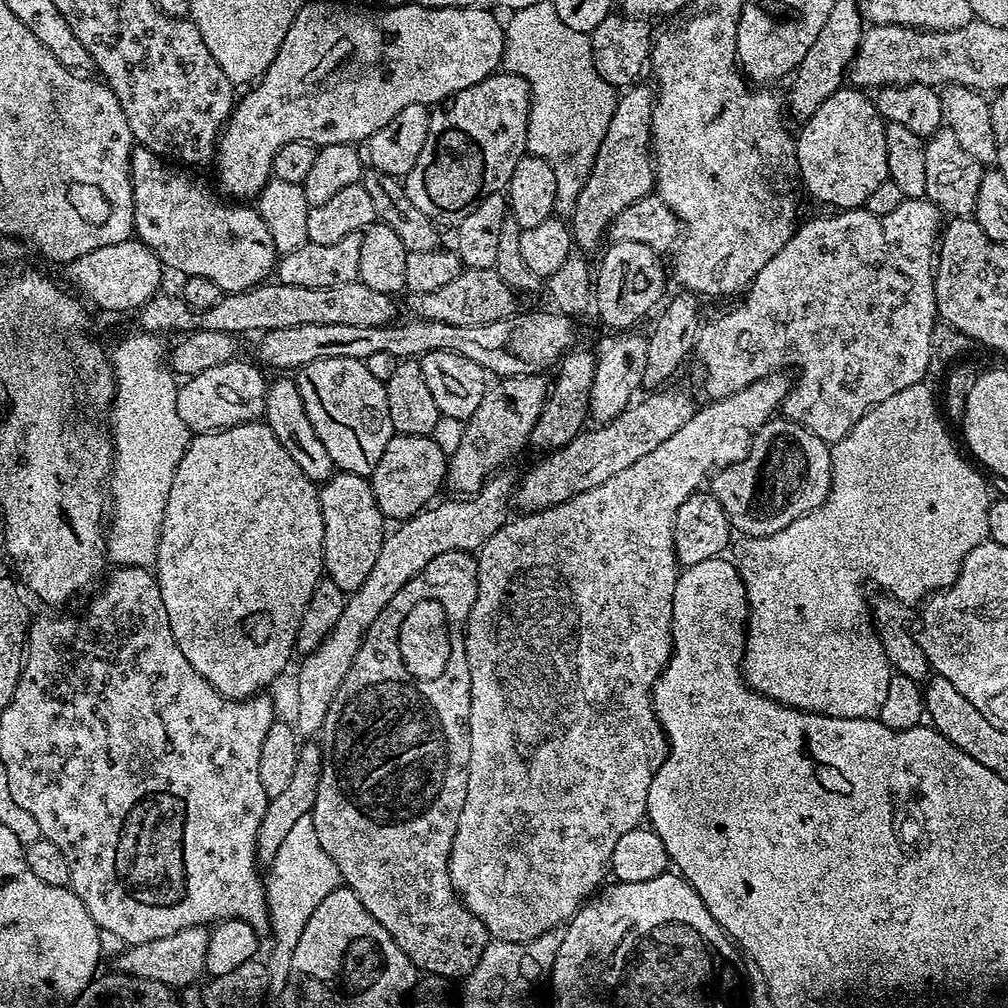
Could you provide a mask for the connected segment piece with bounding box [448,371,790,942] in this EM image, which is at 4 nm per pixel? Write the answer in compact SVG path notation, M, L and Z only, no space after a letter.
M783 371L771 372L769 376L764 379L754 382L750 386L735 392L734 394L724 398L716 398L708 404L697 410L690 418L690 422L686 422L686 426L682 426L678 430L674 430L674 434L670 434L670 438L666 438L666 442L662 442L662 446L658 446L654 450L650 450L650 454L646 454L646 458L638 458L638 462L634 462L634 466L626 466L626 470L622 470L622 474L614 474L614 478L609 478L607 482L602 482L602 486L594 486L594 490L586 490L582 494L578 494L574 498L570 498L566 502L562 502L553 508L544 508L540 512L529 512L521 515L521 520L513 519L511 522L505 523L504 527L498 529L496 533L485 542L483 548L478 552L478 563L480 569L478 570L478 594L474 598L474 606L470 610L470 618L466 625L464 634L464 641L466 642L466 658L470 666L470 722L468 723L468 733L470 734L470 766L468 767L468 785L466 786L466 802L462 806L462 814L458 818L458 830L454 834L454 842L452 843L452 853L448 859L448 869L452 878L452 884L455 885L456 891L465 906L472 911L477 918L486 926L489 937L505 940L506 942L522 942L524 940L533 940L543 934L543 932L551 932L559 929L565 922L571 920L573 914L580 909L580 905L585 903L601 887L600 875L603 872L609 871L612 863L612 855L614 854L614 842L618 842L618 838L622 838L622 834L626 834L630 830L641 827L642 821L645 819L648 811L648 795L650 794L650 782L654 782L654 774L658 774L658 770L662 766L662 762L668 756L668 738L665 736L663 730L660 728L660 723L652 711L652 685L655 684L656 679L660 677L660 671L664 669L667 664L669 655L672 650L672 611L674 610L674 586L676 585L676 577L678 575L678 565L676 562L676 551L674 550L674 518L678 514L678 506L682 506L682 502L686 502L696 492L701 491L705 487L704 479L711 474L712 468L720 468L719 470L727 470L733 466L739 465L741 460L746 458L748 447L752 444L752 437L762 425L768 420L773 419L772 412L781 407L784 399L788 396L790 391L790 380L788 380Z

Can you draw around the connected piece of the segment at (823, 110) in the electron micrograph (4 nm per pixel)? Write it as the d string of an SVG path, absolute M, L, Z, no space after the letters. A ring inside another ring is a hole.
M845 86L838 89L814 114L803 121L804 129L800 136L795 137L796 157L800 167L800 179L803 187L816 200L829 204L832 210L847 210L849 208L863 208L868 203L870 194L882 182L888 179L886 166L886 121L871 99L868 100L863 91L855 86Z

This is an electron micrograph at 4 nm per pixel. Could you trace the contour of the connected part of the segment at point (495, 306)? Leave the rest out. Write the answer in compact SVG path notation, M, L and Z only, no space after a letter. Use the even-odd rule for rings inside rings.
M464 268L454 282L432 290L430 294L413 295L412 308L417 317L434 322L450 322L454 326L474 326L498 322L517 311L517 293L506 284L494 268Z

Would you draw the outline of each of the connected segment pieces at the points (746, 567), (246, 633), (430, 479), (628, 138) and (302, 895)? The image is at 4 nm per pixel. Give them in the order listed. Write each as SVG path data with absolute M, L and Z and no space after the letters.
M921 382L908 386L906 390L900 390L898 394L894 394L894 398L886 398L886 402L871 408L850 430L850 434L846 434L846 438L835 441L831 445L832 485L826 502L822 506L790 522L790 526L786 526L786 530L778 534L754 536L739 541L741 544L736 548L734 563L744 583L746 599L748 599L742 671L744 680L753 692L761 692L778 704L784 704L787 708L798 708L801 712L818 712L847 720L871 720L879 717L894 669L888 663L886 650L882 650L880 635L876 633L876 626L872 623L870 600L869 597L864 597L864 580L873 580L880 590L891 594L901 602L920 599L923 601L933 592L943 592L951 588L952 583L960 576L964 559L972 550L989 539L988 484L968 465L969 457L963 451L960 453L956 449L956 444L952 441L947 426L944 425L945 417L942 412L940 417L940 412L936 409L938 396L935 396L926 385L927 383Z
M247 420L244 424L222 428L219 432L202 432L191 437L177 464L166 502L154 575L162 590L162 602L166 606L170 630L174 634L178 650L186 654L186 662L190 662L190 666L194 666L194 670L198 670L198 674L202 674L202 678L206 678L206 682L213 684L223 696L231 700L247 699L259 690L267 689L264 687L287 666L288 655L293 655L296 646L296 631L300 625L302 610L306 610L306 602L310 602L314 586L325 575L324 527L317 485L306 478L306 474L302 474L302 469L294 463L294 458L286 454L282 442L274 438L274 430L270 430L268 424L260 420Z
M393 435L392 441L382 450L378 466L372 472L372 493L380 513L392 522L403 522L417 516L437 499L436 491L446 480L446 458L431 436Z
M629 87L617 99L616 113L610 118L610 126L606 126L592 173L584 183L582 194L576 199L576 207L570 213L572 238L581 253L589 254L596 247L599 249L600 239L605 239L612 220L618 218L626 206L638 202L653 191L654 161L650 155L650 141L654 92L651 87L640 87Z
M311 815L298 818L294 822L292 829L286 833L286 839L282 841L282 846L278 846L278 854L274 854L270 865L270 871L266 876L266 895L268 897L268 921L270 923L270 933L272 932L272 954L266 958L266 965L269 974L268 992L276 998L283 997L284 981L290 974L290 962L294 954L294 946L298 946L298 938L302 938L302 930L306 922L310 922L310 914L318 910L318 905L322 903L322 898L330 894L334 889L341 887L342 881L338 866L334 866L334 858L322 850L318 842L318 834L314 834L314 822Z

